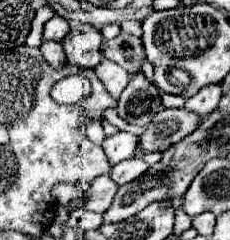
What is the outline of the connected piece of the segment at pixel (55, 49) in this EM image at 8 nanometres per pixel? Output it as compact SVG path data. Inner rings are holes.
M43 41L43 45L41 45L39 49L41 49L43 57L47 59L47 63L49 63L53 69L61 69L61 67L67 63L63 45L57 43L57 41Z

